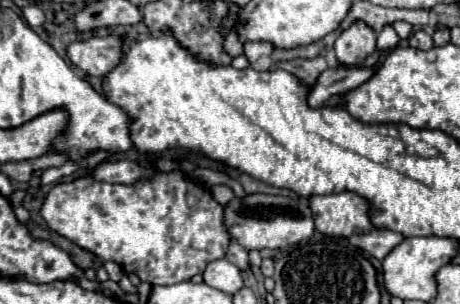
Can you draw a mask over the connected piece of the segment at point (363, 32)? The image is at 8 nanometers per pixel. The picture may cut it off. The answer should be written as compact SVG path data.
M355 20L341 36L335 40L337 60L345 66L361 66L369 54L375 50L377 34L371 26L361 20Z

